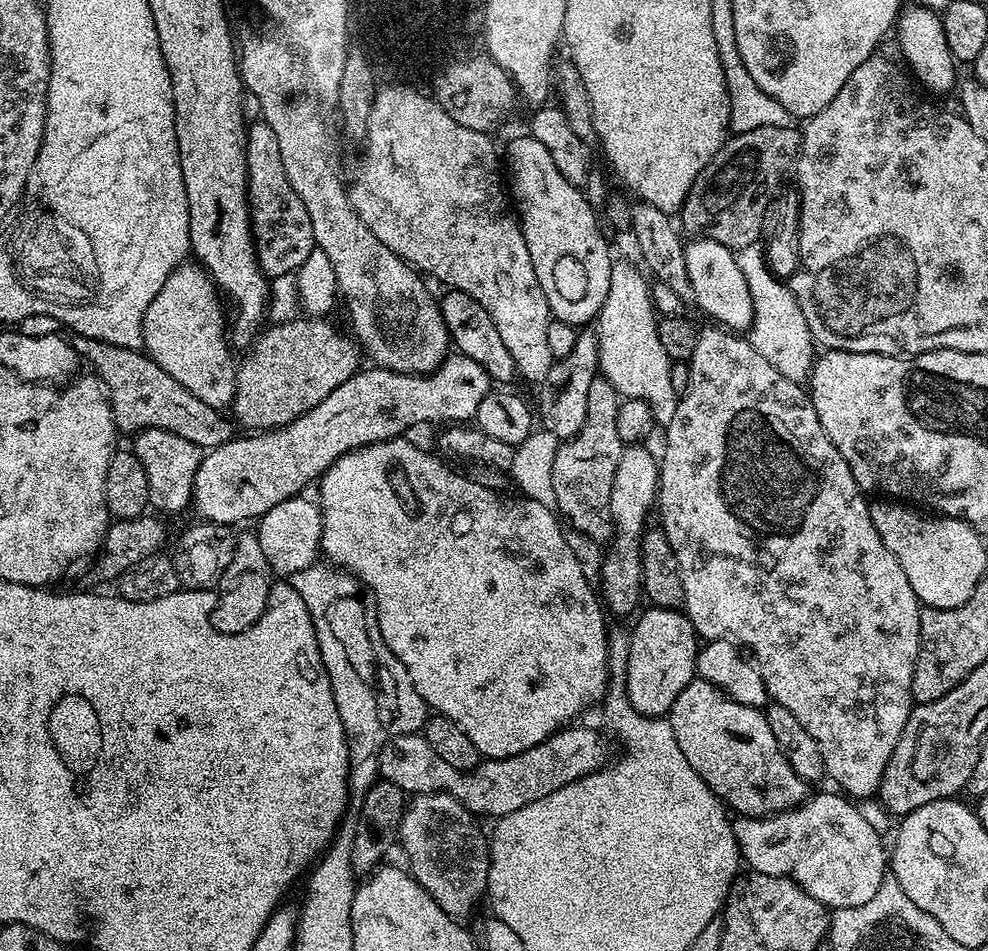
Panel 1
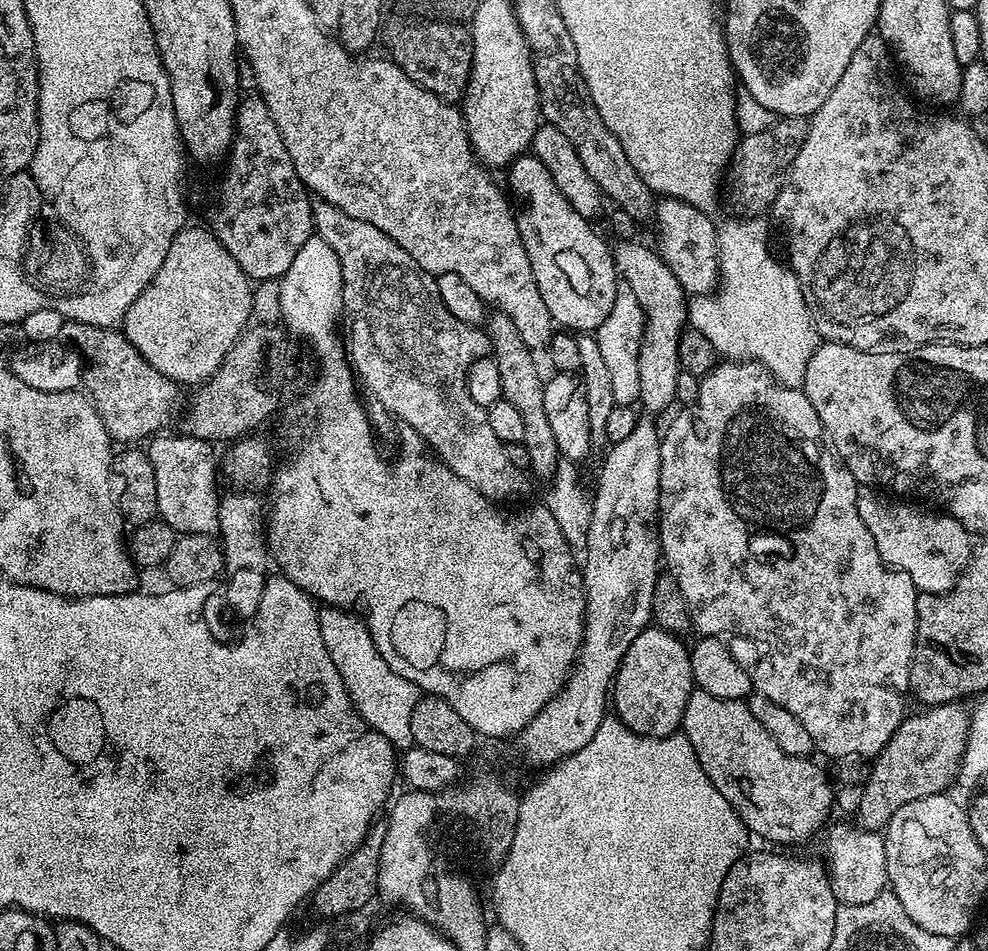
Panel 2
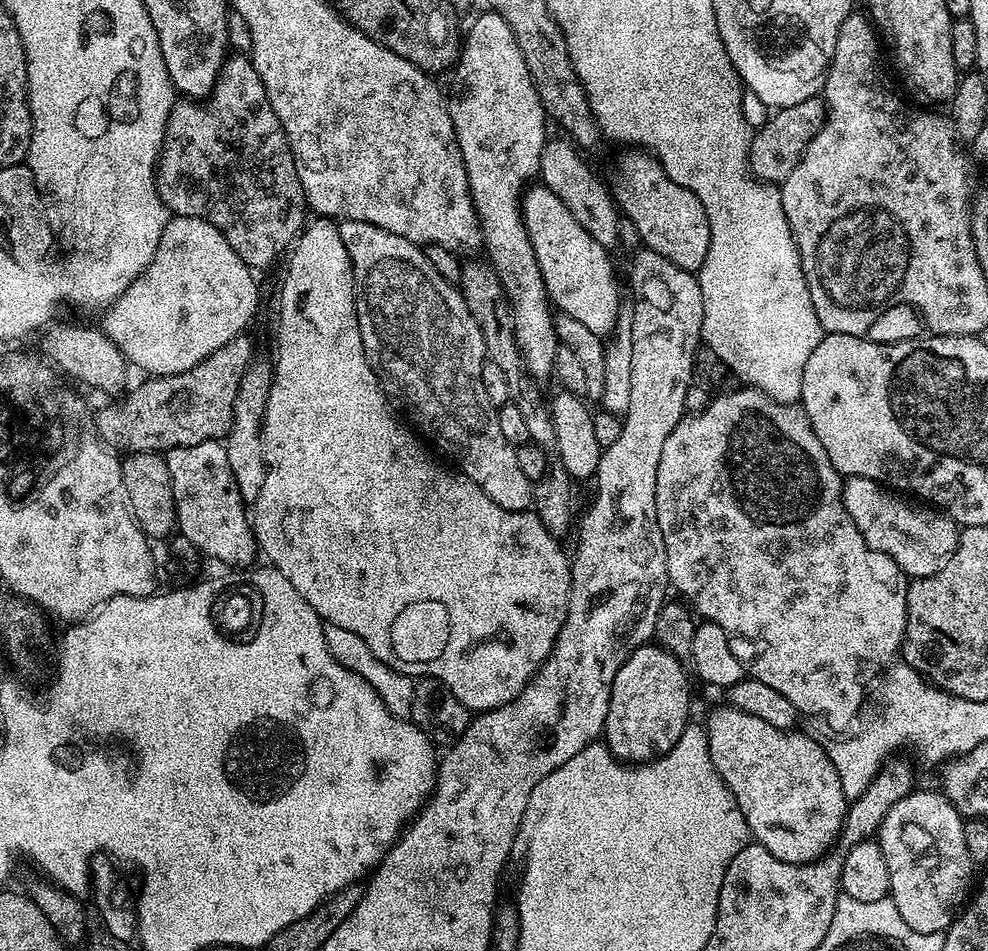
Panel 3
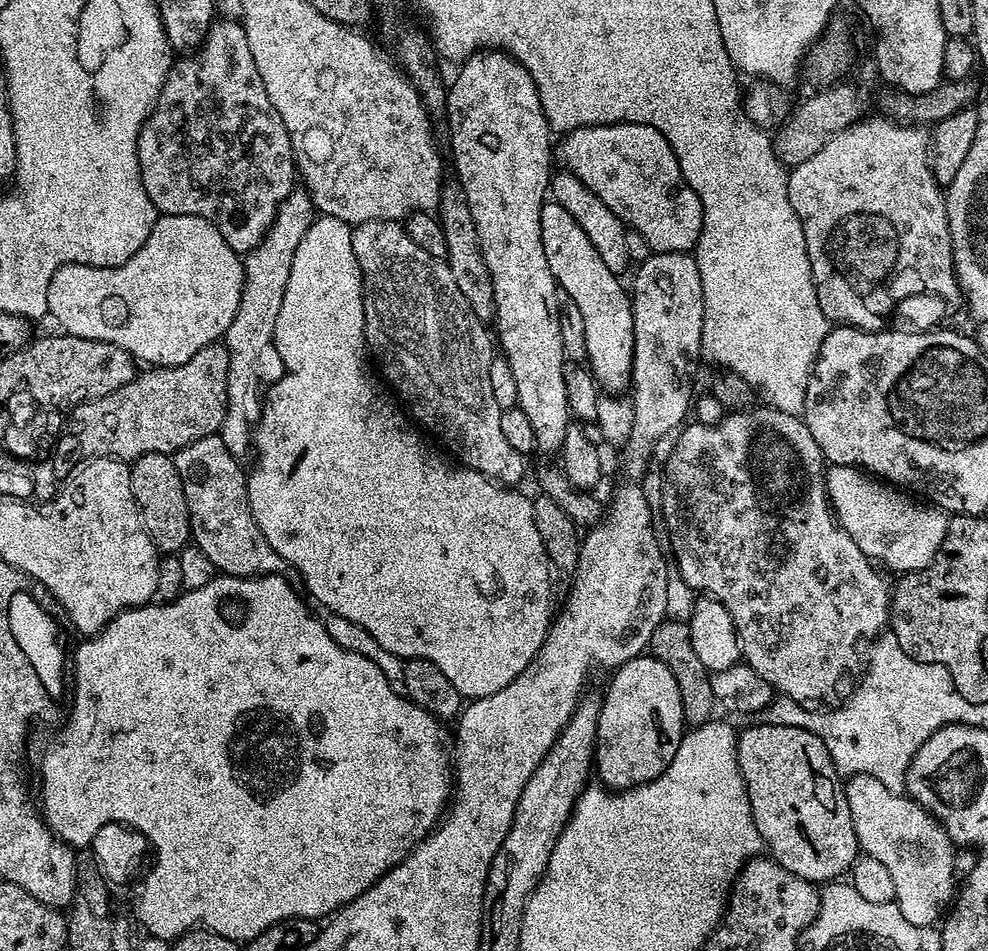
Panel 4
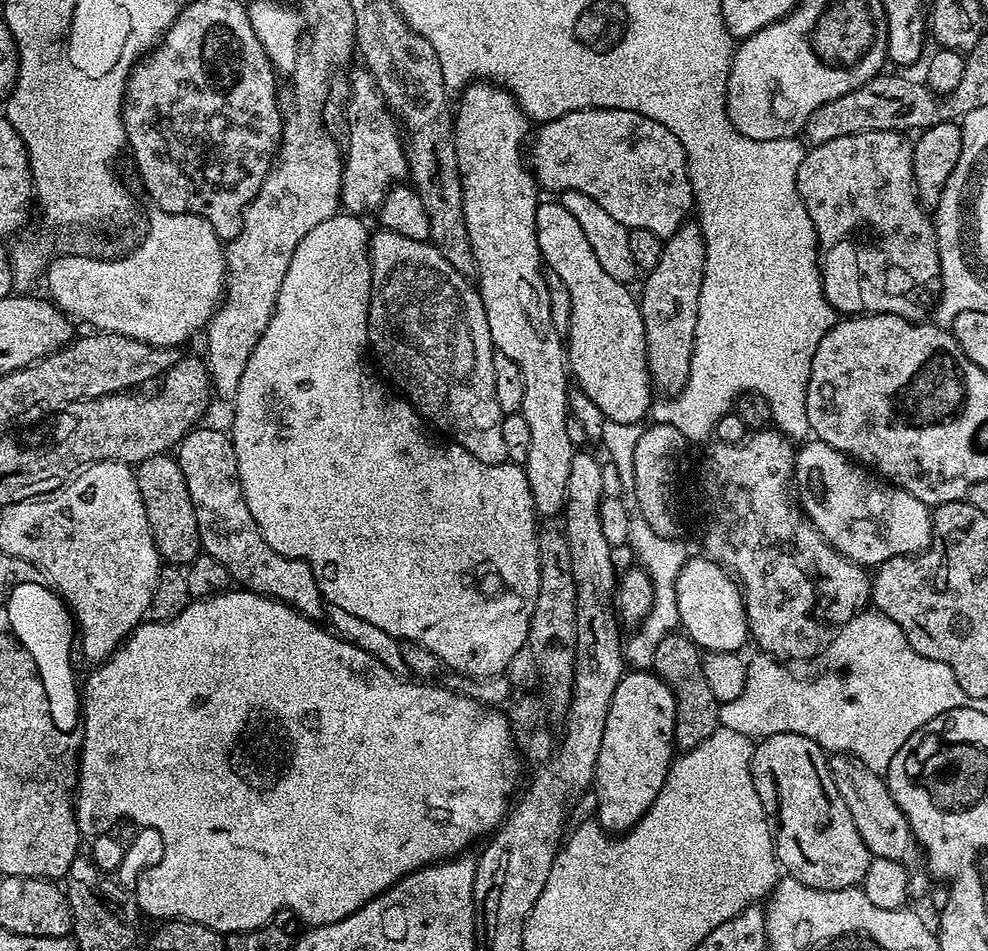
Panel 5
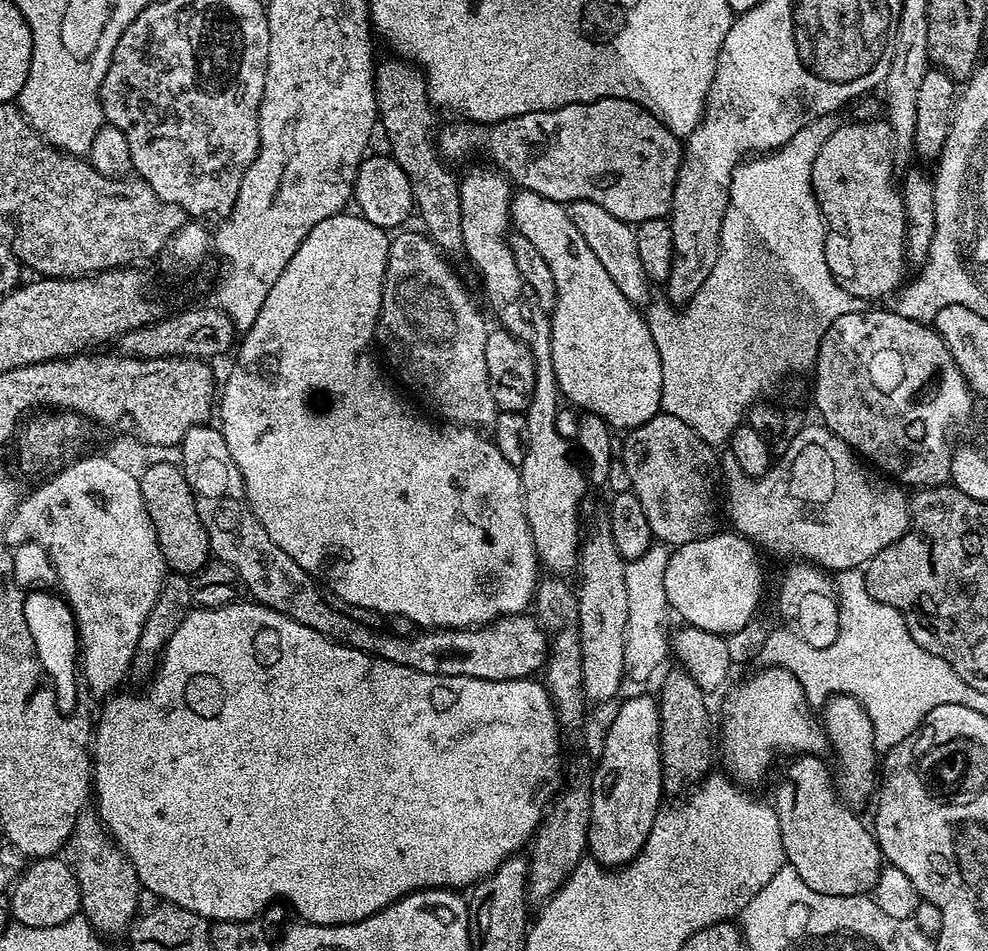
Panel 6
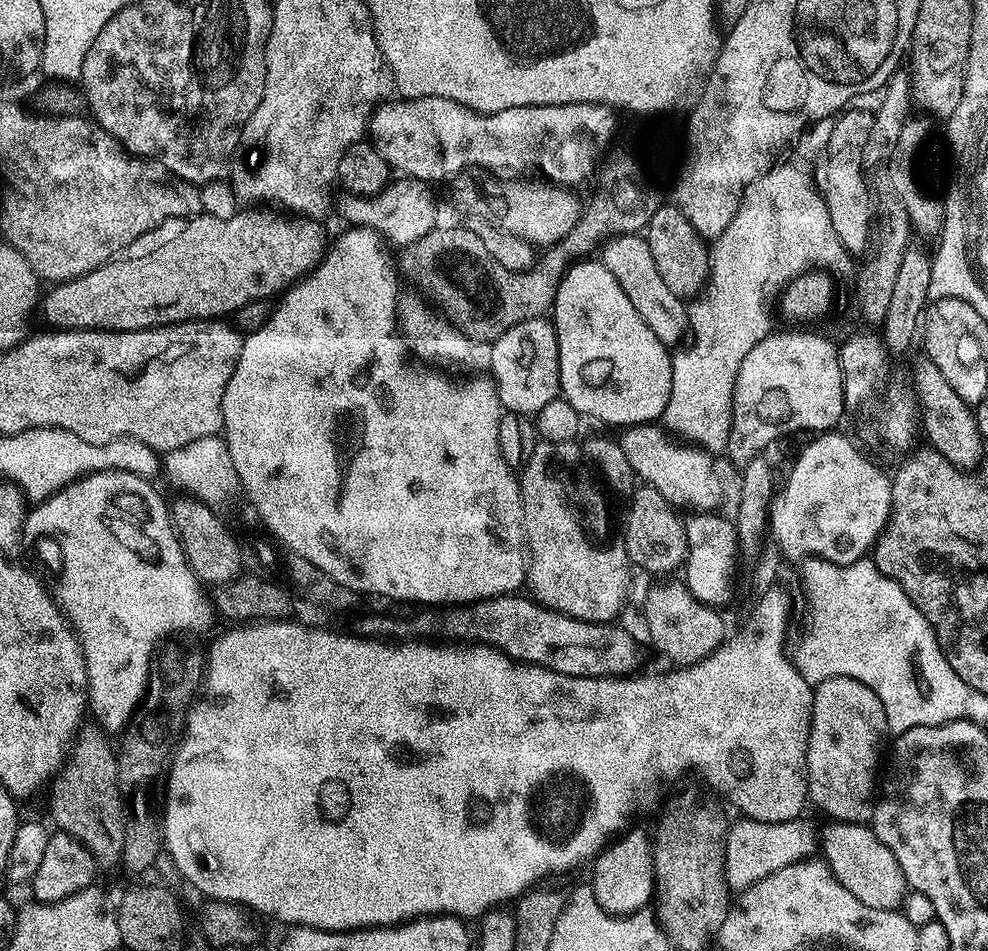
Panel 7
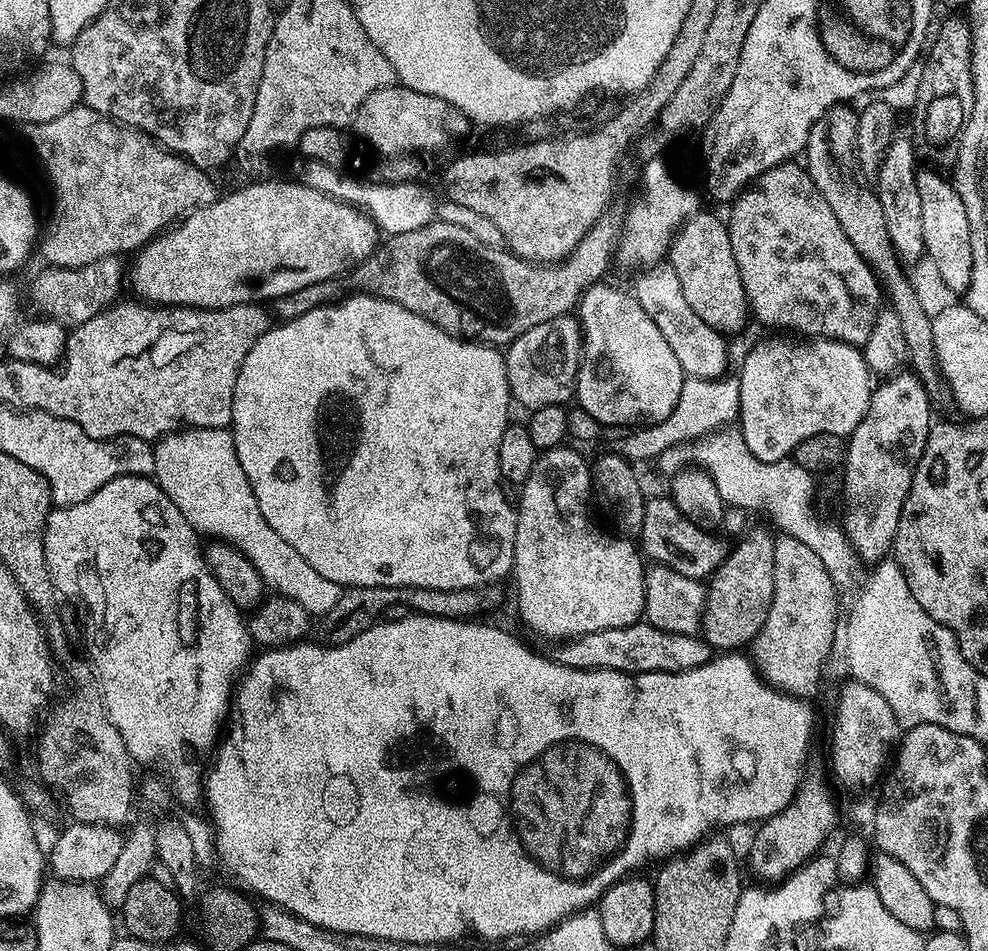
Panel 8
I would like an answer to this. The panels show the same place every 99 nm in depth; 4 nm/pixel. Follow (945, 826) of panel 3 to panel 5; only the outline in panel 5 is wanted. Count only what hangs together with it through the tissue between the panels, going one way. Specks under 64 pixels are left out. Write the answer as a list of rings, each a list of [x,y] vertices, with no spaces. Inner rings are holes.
[[[847,752],[829,755],[828,765],[834,778],[834,786],[838,786],[838,794],[842,794],[842,802],[846,802],[846,810],[850,810],[850,818],[854,818],[854,826],[858,826],[858,834],[862,834],[862,842],[866,842],[873,857],[890,858],[899,864],[909,862],[915,856],[917,859],[916,839],[912,836],[908,819],[904,817],[902,810],[898,810],[898,802],[894,802],[885,777],[870,770],[870,766]]]

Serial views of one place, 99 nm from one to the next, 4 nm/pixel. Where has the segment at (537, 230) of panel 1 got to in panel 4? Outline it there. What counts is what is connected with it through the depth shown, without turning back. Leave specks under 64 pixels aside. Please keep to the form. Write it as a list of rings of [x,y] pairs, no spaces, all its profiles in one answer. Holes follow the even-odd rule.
[[[545,202],[540,215],[542,226],[542,250],[546,250],[546,262],[550,262],[550,274],[554,274],[559,291],[569,296],[582,310],[582,322],[586,324],[586,361],[592,376],[605,393],[620,394],[632,383],[632,355],[634,354],[634,318],[629,293],[620,285],[621,277],[602,262],[598,250],[586,238],[582,226],[570,218],[562,206]]]

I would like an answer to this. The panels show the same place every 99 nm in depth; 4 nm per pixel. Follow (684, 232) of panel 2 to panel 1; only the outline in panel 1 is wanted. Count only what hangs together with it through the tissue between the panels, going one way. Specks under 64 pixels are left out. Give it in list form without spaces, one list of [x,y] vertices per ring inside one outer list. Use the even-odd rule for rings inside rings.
[[[692,238],[684,245],[686,274],[690,274],[692,300],[708,316],[713,316],[717,325],[729,330],[747,330],[752,326],[754,306],[750,298],[750,286],[746,286],[746,274],[738,266],[736,252],[722,246],[722,242]]]

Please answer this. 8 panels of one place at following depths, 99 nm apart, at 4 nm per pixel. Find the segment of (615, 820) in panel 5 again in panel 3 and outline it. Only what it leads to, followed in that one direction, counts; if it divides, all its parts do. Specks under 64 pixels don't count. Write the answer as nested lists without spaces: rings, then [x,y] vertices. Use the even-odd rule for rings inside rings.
[[[649,642],[635,648],[626,658],[622,670],[614,674],[602,740],[617,760],[646,764],[667,754],[674,742],[682,738],[690,723],[688,676],[684,667],[674,654],[655,642]]]

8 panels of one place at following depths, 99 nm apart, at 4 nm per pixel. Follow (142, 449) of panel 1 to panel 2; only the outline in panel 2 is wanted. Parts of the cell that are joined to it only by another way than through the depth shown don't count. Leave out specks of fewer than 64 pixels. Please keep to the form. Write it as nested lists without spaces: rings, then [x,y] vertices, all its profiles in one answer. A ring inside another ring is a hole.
[[[156,434],[147,441],[146,451],[150,462],[154,466],[154,486],[158,490],[158,506],[156,511],[158,513],[159,519],[165,520],[166,523],[174,529],[178,534],[183,534],[189,536],[190,534],[206,534],[211,536],[213,534],[219,533],[220,531],[220,502],[222,499],[221,493],[216,493],[216,472],[218,476],[218,456],[212,453],[213,445],[207,440],[199,440],[196,436],[189,436],[187,434],[181,434],[181,436],[166,436],[168,434]]]

